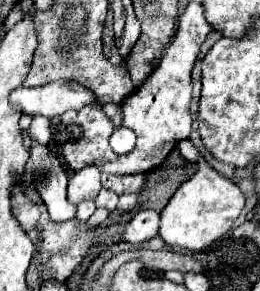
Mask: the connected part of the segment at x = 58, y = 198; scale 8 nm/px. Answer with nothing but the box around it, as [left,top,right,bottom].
[16,143,76,223]

